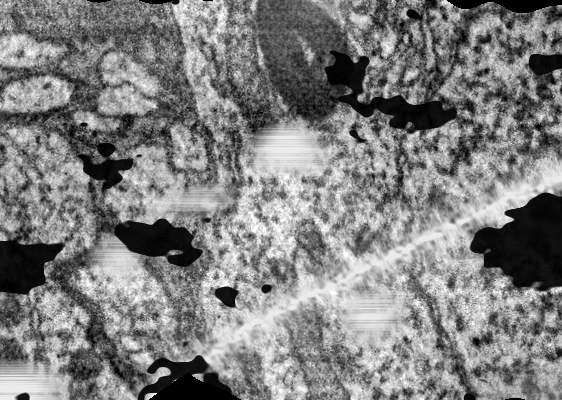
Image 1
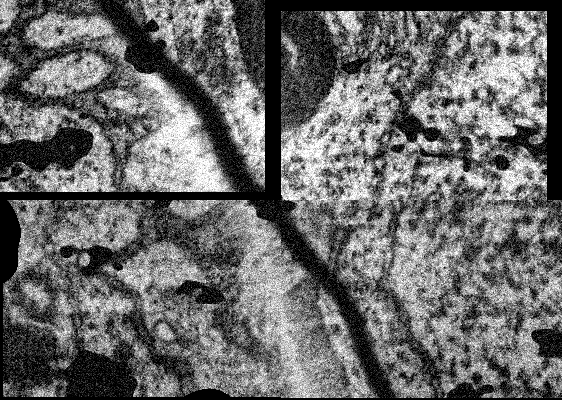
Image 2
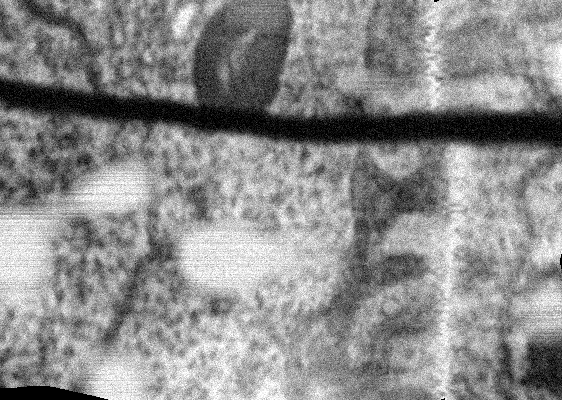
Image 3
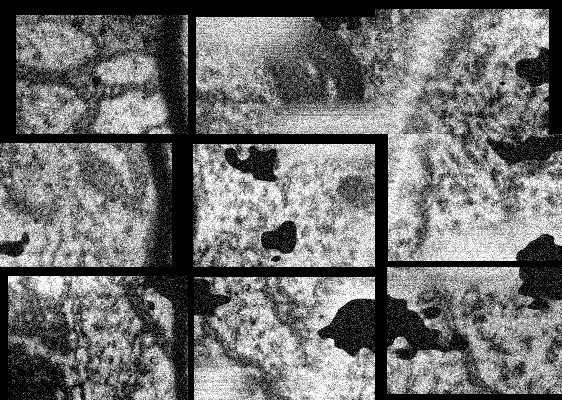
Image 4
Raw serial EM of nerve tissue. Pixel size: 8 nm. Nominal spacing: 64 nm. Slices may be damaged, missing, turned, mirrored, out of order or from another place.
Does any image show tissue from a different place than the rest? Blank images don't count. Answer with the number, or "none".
none

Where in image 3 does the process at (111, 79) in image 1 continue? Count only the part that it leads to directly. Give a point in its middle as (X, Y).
(410, 97)

